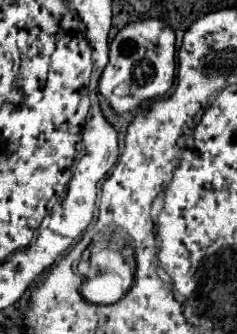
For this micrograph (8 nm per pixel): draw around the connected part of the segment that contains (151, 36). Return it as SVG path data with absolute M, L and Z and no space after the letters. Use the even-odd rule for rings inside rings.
M142 19L126 25L110 43L110 61L102 71L98 91L116 113L134 111L148 99L162 97L174 81L174 31L162 19Z

